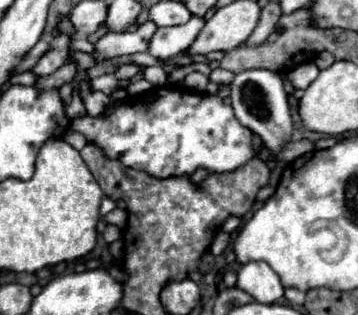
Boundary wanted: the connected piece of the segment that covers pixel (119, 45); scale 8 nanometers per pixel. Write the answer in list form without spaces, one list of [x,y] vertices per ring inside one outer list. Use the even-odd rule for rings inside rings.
[[[146,21],[136,31],[124,31],[124,33],[108,33],[96,43],[96,55],[94,59],[98,63],[118,57],[118,55],[130,55],[138,51],[148,51],[148,43],[158,27],[152,21]]]

